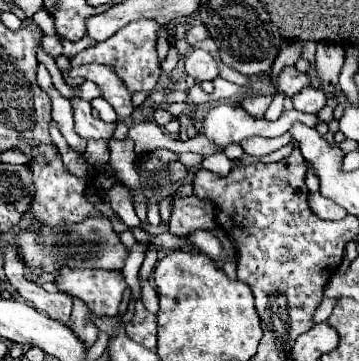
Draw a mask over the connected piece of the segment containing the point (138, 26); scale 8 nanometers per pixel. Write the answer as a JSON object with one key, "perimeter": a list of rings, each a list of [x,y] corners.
{"perimeter":[[[137,19],[127,23],[127,27],[121,27],[115,35],[111,35],[107,41],[97,43],[95,47],[83,49],[81,53],[77,53],[71,59],[71,67],[73,65],[81,65],[81,63],[101,63],[101,65],[113,65],[117,69],[117,75],[123,79],[125,87],[135,93],[135,91],[151,91],[161,75],[159,69],[159,61],[157,61],[157,31],[159,31],[159,23],[155,19]]]}

